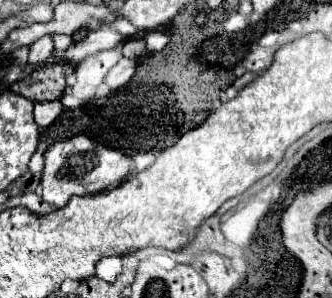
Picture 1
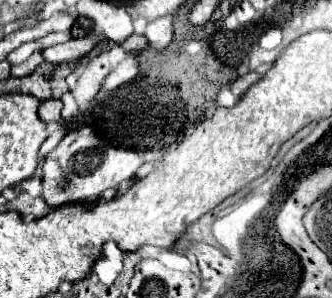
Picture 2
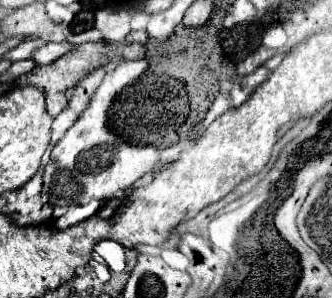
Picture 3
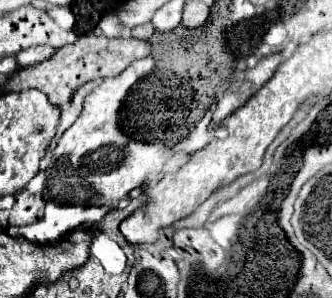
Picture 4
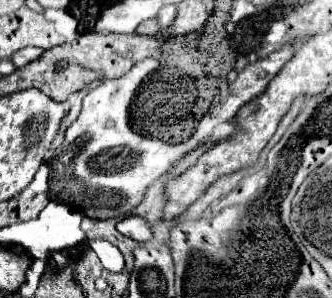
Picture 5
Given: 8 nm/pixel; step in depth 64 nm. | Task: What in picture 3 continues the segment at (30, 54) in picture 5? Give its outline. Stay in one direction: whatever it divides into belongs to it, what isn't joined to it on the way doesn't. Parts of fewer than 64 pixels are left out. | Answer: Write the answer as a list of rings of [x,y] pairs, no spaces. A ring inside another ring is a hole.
[[[50,42],[50,44],[42,46],[42,48],[38,48],[38,50],[32,54],[32,58],[34,58],[38,64],[52,64],[52,62],[56,62],[60,56],[68,54],[68,52],[72,50],[72,46],[74,46],[74,44],[70,44],[70,42],[58,42],[58,44]]]

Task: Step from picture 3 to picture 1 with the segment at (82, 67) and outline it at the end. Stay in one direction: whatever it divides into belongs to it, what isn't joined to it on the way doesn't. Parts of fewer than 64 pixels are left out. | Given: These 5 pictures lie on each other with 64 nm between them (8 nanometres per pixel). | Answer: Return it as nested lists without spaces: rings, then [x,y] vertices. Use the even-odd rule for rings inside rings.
[[[59,100],[42,102],[34,105],[34,120],[40,126],[50,126],[62,112],[62,104]]]

